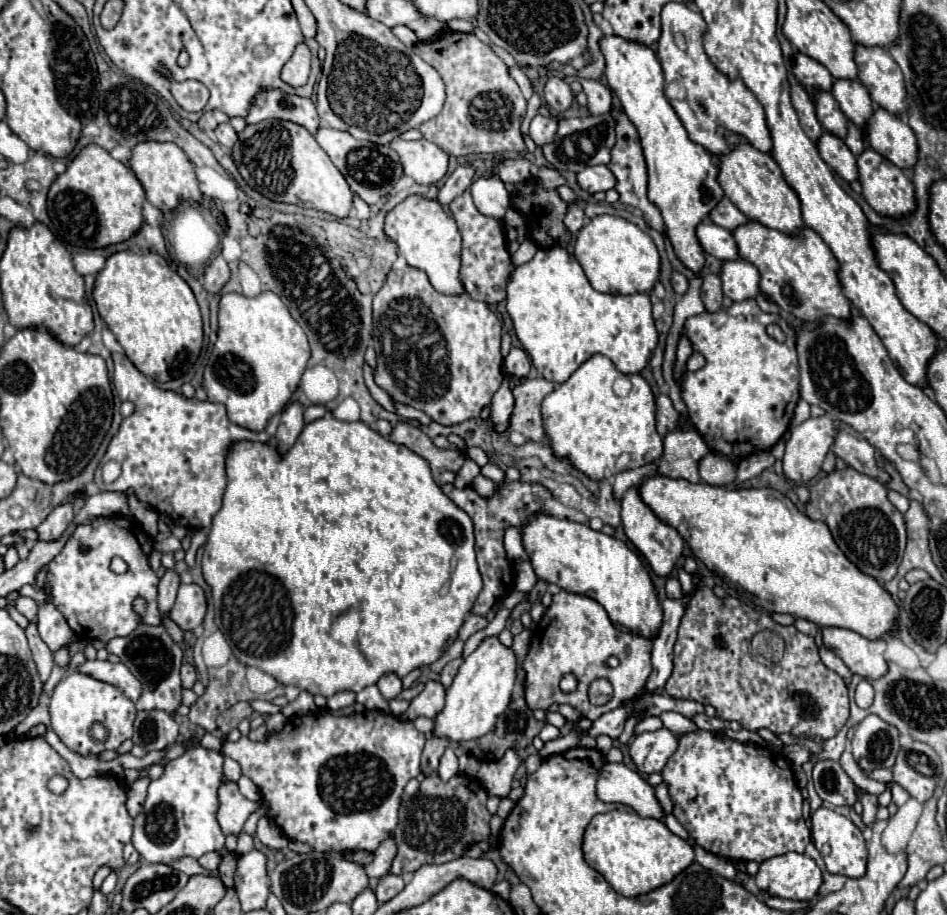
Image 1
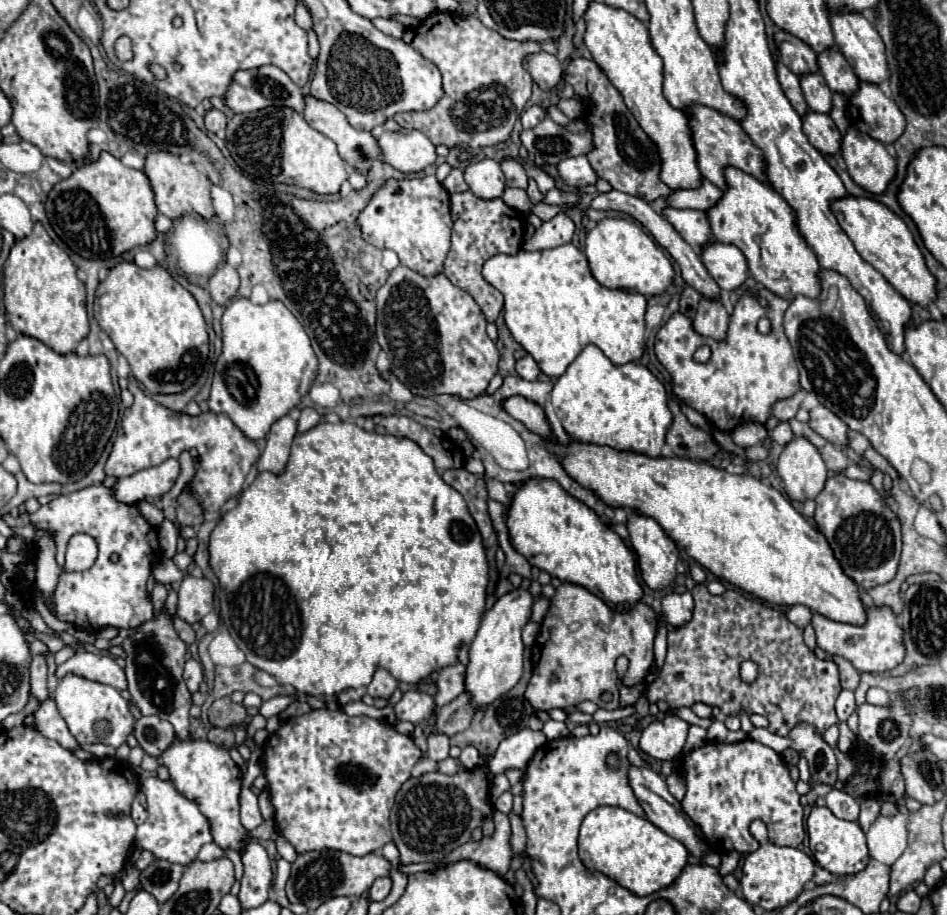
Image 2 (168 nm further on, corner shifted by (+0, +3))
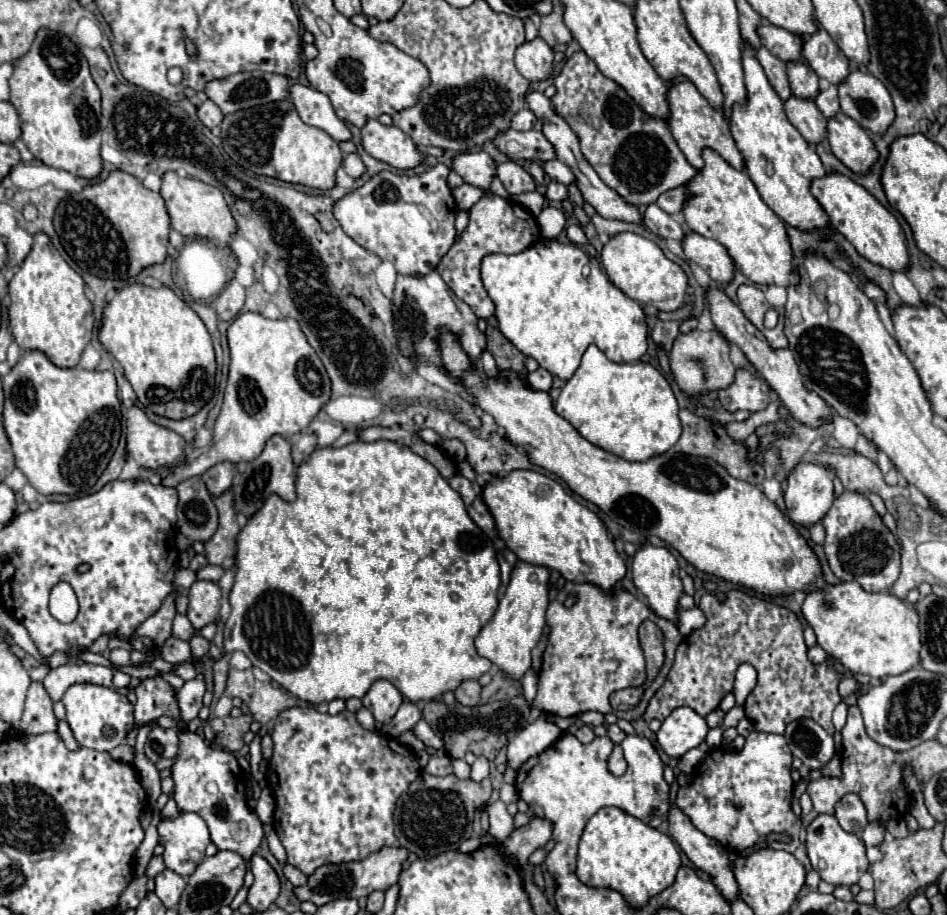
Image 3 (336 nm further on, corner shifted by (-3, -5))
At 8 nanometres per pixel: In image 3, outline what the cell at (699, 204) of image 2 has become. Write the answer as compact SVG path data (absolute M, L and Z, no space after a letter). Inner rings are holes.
M673 188L673 190L669 190L669 192L663 192L663 194L657 198L657 206L659 206L661 210L665 210L667 214L677 214L677 212L681 212L683 202L685 202L687 196L689 196L689 194L685 192L685 188Z

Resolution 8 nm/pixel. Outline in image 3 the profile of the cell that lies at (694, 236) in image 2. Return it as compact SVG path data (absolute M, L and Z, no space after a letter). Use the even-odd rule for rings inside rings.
M649 204L645 208L643 224L647 230L659 234L661 238L675 238L681 242L685 236L685 230L667 212L663 212L657 204Z

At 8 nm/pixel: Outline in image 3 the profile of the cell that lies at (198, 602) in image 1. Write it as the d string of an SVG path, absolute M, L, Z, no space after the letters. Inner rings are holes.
M197 580L189 588L189 610L187 618L191 624L201 630L203 626L211 624L219 616L219 604L221 604L221 588L217 582Z

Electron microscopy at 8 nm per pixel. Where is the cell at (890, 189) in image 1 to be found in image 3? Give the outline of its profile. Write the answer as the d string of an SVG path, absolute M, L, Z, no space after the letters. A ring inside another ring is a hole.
M843 112L827 120L827 142L831 152L855 174L865 174L877 160L877 150L867 132Z

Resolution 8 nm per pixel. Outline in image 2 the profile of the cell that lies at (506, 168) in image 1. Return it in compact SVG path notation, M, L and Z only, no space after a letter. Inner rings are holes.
M508 160L508 162L500 162L500 164L502 164L502 172L506 176L506 184L510 188L522 188L522 190L528 188L528 176L520 162Z

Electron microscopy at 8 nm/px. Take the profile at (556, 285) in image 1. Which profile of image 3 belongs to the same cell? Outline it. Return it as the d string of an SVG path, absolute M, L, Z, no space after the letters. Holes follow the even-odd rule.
M539 240L537 244L531 244L529 248L525 248L525 252L519 252L519 254L489 254L489 256L485 256L485 258L481 260L481 280L483 280L483 286L485 286L487 294L489 294L489 298L491 298L493 304L495 304L495 318L497 318L497 322L499 322L501 334L503 334L509 342L513 342L513 346L515 346L517 350L521 350L521 352L523 352L525 356L529 356L529 358L535 358L541 368L549 370L553 376L559 376L561 380L569 380L569 378L573 376L573 372L579 368L581 356L583 356L583 352L587 350L589 344L599 346L599 350L605 352L605 356L607 356L611 362L637 362L637 360L647 352L647 324L645 324L645 312L643 312L641 304L635 302L635 300L631 300L629 296L625 296L617 286L611 284L611 280L603 274L603 270L599 270L599 268L595 268L595 266L593 266L593 272L589 274L589 278L585 278L583 272L581 272L585 266L589 266L589 258L585 256L583 250L579 250L575 244L561 244L561 242L557 242L557 240L551 240L551 242Z

